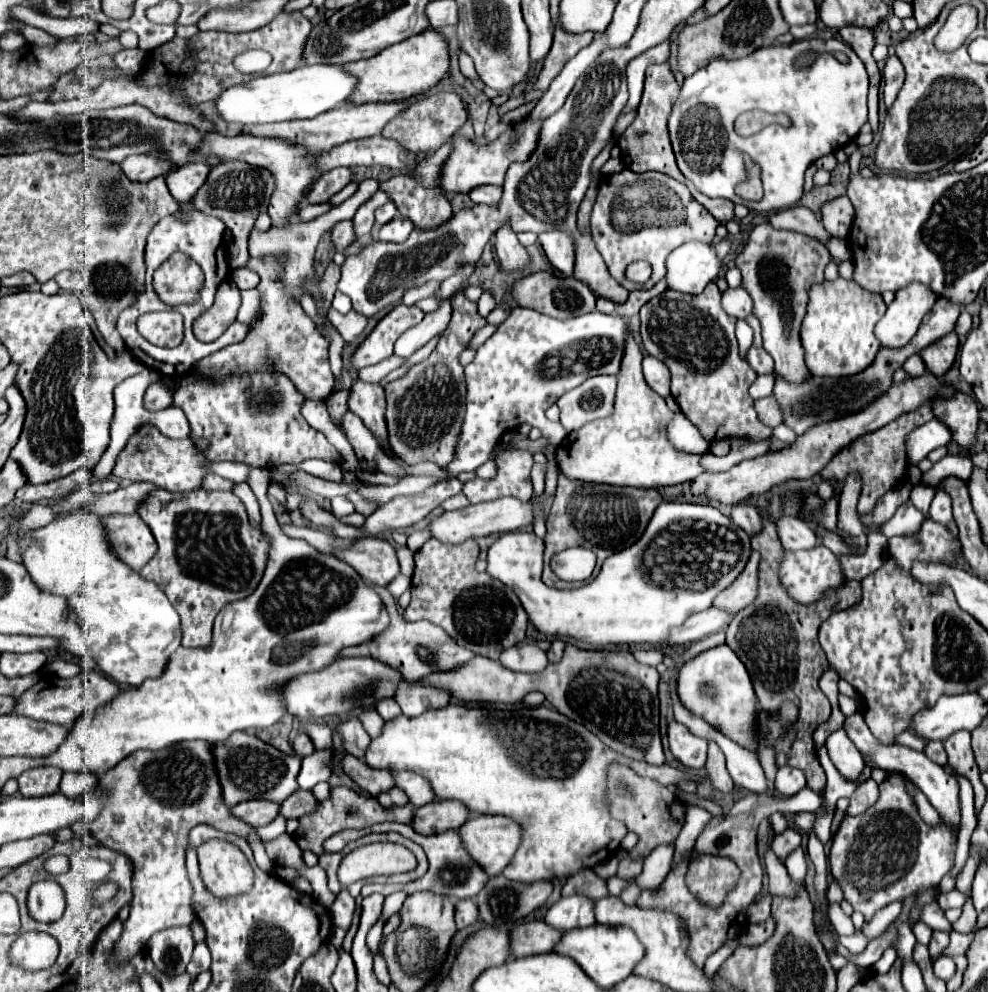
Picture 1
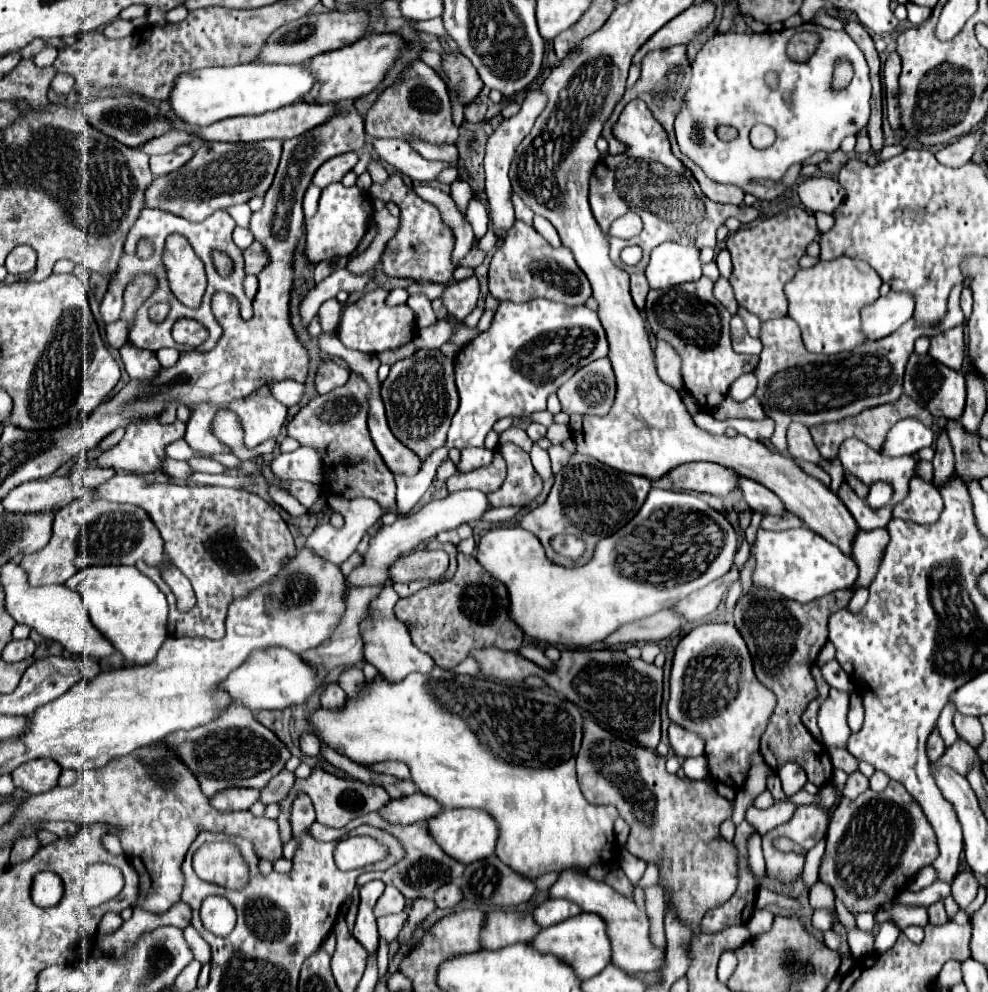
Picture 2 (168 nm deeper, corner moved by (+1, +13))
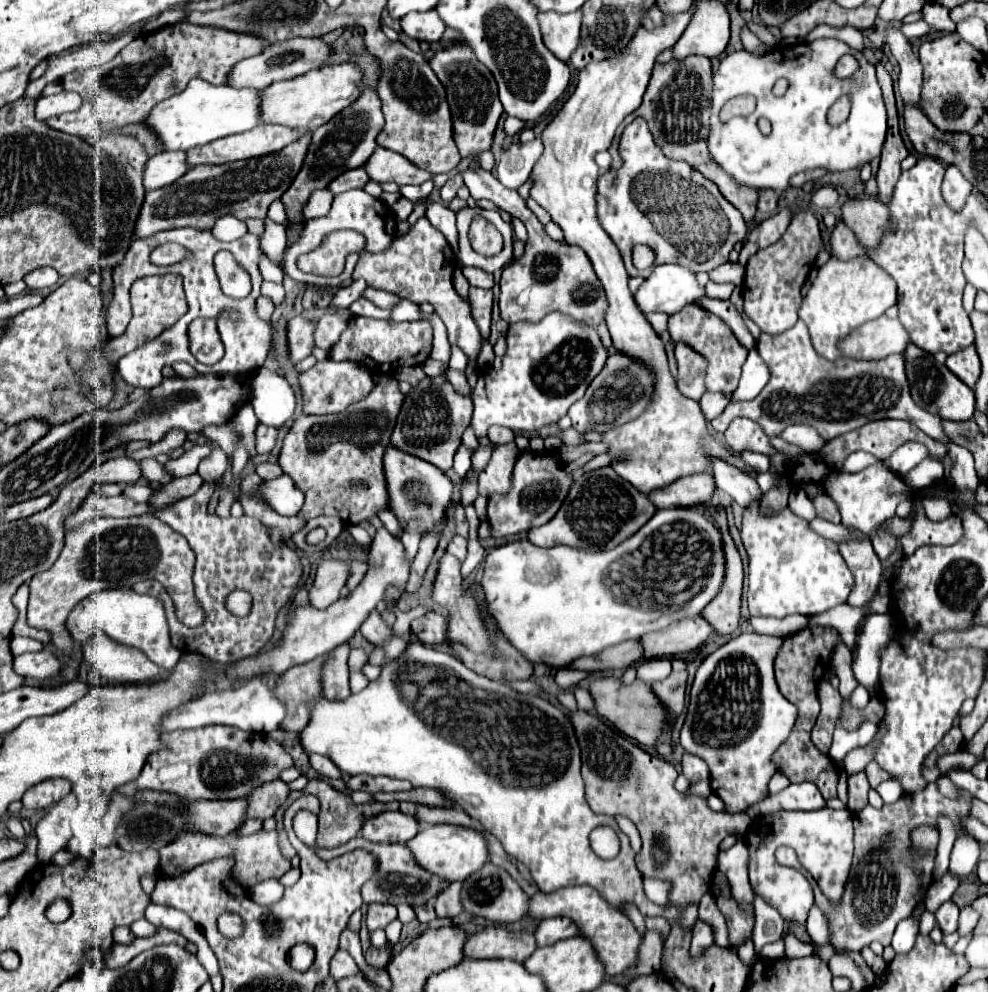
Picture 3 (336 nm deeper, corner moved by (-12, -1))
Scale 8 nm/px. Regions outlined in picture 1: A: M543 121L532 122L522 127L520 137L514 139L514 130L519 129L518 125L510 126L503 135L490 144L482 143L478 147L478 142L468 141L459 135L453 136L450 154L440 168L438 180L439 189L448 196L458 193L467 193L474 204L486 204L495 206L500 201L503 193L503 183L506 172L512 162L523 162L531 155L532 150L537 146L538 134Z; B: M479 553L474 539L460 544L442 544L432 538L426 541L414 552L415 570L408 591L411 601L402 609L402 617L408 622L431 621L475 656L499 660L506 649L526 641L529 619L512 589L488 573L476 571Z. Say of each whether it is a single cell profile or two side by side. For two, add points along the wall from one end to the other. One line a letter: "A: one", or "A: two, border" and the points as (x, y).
A: two, border (501, 186), (491, 183), (478, 184), (467, 193)
B: one

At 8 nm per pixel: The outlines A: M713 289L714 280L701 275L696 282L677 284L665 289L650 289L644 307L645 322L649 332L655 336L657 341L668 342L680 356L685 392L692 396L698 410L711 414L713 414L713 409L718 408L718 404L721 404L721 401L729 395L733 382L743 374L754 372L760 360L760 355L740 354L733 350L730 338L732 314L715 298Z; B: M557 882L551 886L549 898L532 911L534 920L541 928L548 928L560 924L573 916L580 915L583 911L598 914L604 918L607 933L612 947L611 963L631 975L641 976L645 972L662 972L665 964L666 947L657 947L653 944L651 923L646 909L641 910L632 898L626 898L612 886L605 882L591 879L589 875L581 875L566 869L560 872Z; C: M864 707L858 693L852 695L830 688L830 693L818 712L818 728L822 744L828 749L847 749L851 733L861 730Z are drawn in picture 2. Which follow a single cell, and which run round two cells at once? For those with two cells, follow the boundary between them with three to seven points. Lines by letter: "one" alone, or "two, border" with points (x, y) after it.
A: one
B: two, border (549, 897), (571, 899), (583, 910)
C: two, border (850, 695), (847, 724), (852, 732)

